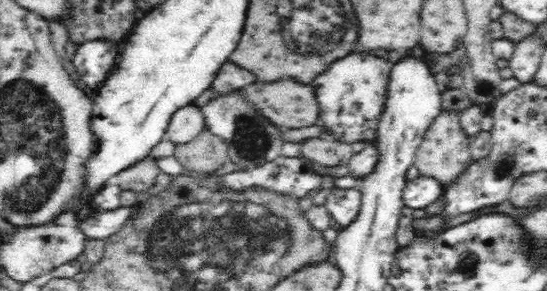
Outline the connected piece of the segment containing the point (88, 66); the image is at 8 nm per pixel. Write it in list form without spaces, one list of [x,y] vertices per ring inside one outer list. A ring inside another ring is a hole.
[[[106,40],[86,41],[71,55],[72,65],[76,67],[82,81],[88,87],[96,87],[106,81],[116,67],[110,61],[118,57],[118,47]],[[110,59],[110,61],[108,61]]]

